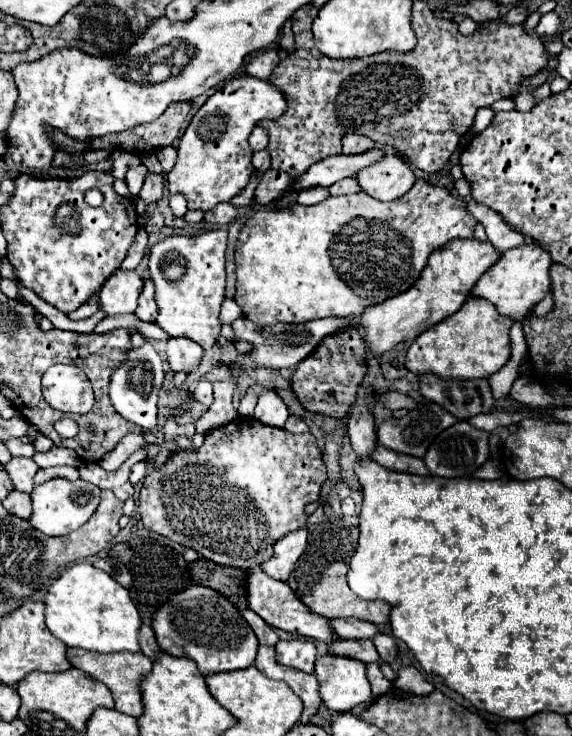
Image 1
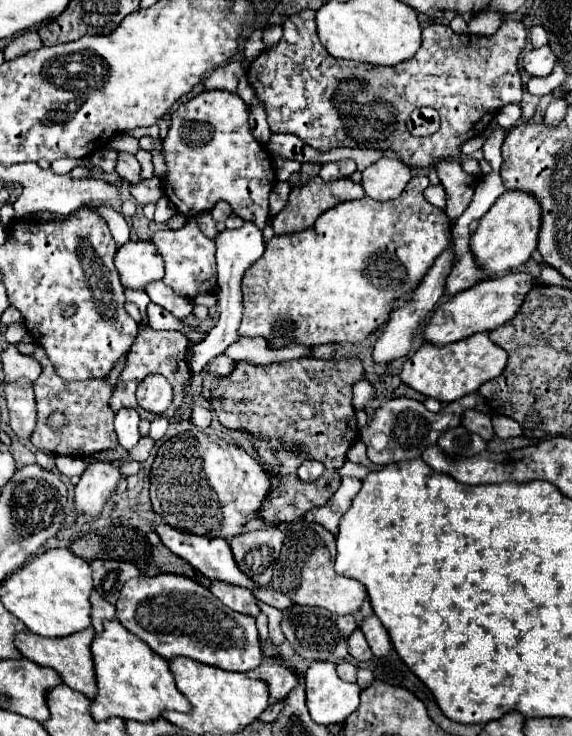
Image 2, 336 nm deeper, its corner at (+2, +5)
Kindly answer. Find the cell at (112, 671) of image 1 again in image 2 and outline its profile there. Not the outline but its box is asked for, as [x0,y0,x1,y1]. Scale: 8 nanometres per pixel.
[16,628,98,698]

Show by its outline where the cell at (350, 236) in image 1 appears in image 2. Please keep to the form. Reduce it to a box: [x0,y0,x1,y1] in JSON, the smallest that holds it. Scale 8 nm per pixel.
[242,176,450,348]

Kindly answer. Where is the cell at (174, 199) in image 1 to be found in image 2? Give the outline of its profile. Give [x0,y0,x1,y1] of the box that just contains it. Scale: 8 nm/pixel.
[154,194,176,224]

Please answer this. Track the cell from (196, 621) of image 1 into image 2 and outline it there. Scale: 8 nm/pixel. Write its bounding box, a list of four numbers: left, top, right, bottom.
[116,574,262,672]

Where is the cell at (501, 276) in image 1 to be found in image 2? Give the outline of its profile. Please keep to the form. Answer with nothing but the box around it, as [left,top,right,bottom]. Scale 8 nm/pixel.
[424,272,534,344]

